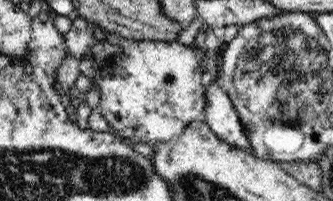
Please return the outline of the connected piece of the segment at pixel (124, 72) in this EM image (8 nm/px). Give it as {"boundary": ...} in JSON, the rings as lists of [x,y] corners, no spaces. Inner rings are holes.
{"boundary":[[[152,40],[120,41],[122,53],[115,59],[113,66],[109,66],[109,74],[99,74],[97,80],[93,79],[93,86],[97,84],[101,88],[101,113],[95,116],[105,116],[105,122],[113,128],[113,134],[117,133],[123,140],[130,143],[146,142],[153,144],[167,142],[181,134],[189,123],[202,120],[204,105],[203,84],[201,83],[201,67],[197,59],[194,47],[184,46],[179,42],[161,42]]]}

